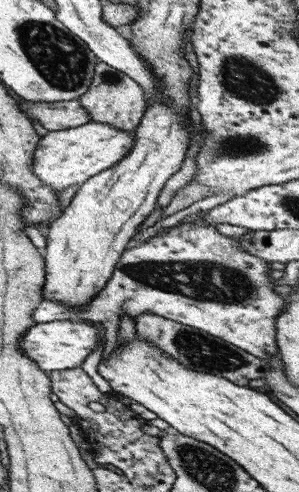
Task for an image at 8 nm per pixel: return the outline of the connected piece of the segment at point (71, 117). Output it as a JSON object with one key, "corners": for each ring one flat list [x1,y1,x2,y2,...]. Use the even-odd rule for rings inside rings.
{"corners":[[20,99,17,106,27,114,29,120,35,119,35,124,39,123,49,132,79,127,89,122,87,110,77,99,49,103,31,103]]}

